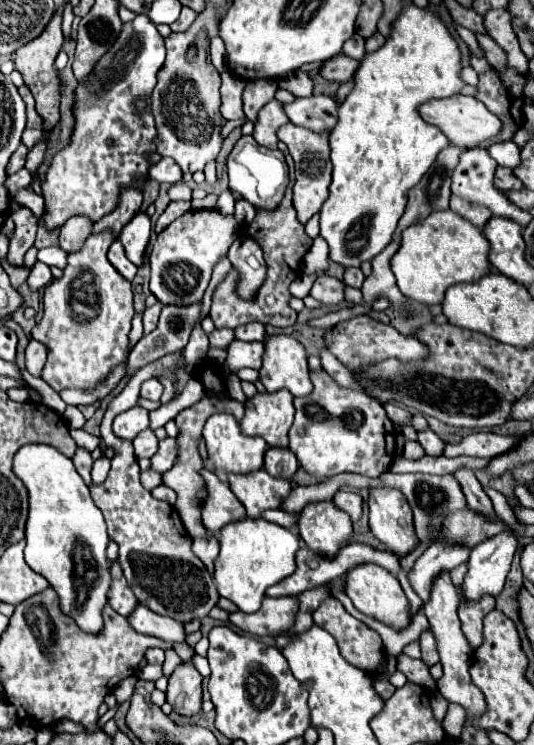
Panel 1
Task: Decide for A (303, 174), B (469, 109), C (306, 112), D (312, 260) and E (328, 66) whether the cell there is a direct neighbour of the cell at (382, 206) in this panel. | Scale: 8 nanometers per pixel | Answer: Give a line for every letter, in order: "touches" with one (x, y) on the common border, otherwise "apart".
A: touches (331, 171)
B: touches (432, 123)
C: touches (337, 119)
D: touches (326, 243)
E: touches (356, 70)

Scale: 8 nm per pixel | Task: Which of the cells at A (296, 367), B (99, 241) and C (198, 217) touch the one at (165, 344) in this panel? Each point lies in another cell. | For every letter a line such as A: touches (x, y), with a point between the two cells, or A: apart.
A: apart
B: touches (128, 354)
C: touches (182, 304)

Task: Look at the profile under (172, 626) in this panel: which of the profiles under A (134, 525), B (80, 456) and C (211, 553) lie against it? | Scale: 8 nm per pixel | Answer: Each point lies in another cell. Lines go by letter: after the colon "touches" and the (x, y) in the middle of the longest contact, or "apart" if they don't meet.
A: touches (160, 614)
B: apart
C: apart

